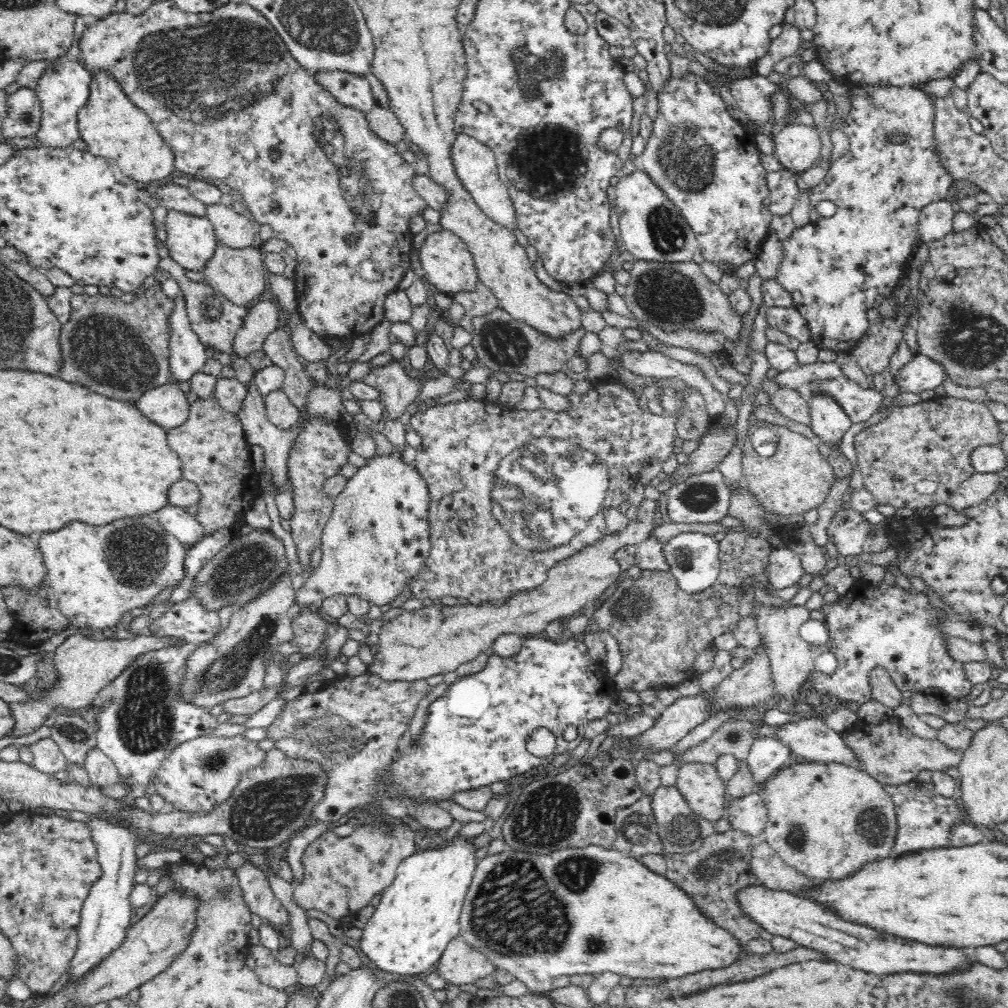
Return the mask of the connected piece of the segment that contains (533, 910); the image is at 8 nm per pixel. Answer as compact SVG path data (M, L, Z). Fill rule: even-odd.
M590 846L580 849L568 848L568 850L555 851L548 856L528 854L505 850L502 853L490 855L477 862L470 890L466 893L466 900L461 906L459 920L459 936L470 946L486 955L498 969L506 970L514 979L526 985L527 992L545 995L552 989L552 982L558 976L591 974L593 976L610 972L618 975L622 980L644 979L646 981L658 981L676 979L684 974L700 972L700 970L712 970L712 968L724 968L732 964L740 953L747 953L740 947L741 944L730 936L723 928L718 928L711 923L706 916L697 911L690 896L678 888L672 881L663 875L652 872L635 858L625 855L617 849L604 849L598 846Z

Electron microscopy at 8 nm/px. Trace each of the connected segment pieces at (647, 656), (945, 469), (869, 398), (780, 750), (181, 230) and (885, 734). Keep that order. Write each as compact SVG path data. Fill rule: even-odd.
M643 570L643 575L638 580L629 578L622 581L616 588L614 594L607 599L598 610L591 612L593 613L592 621L594 628L612 633L618 642L619 652L621 654L621 668L612 677L618 697L624 690L631 690L632 692L637 692L637 694L642 694L642 692L646 692L646 690L650 690L651 688L662 689L662 686L668 686L668 684L678 685L680 682L684 682L684 680L686 680L686 672L688 672L690 668L693 668L698 655L706 650L706 648L713 646L713 640L715 638L718 638L721 634L726 634L726 632L734 632L734 630L738 628L738 622L741 620L740 615L738 615L739 602L736 597L738 596L738 589L739 588L724 588L724 586L720 586L720 588L710 587L706 588L704 592L688 594L678 586L672 573L658 570Z
M945 396L892 409L893 413L887 419L861 431L853 442L864 488L874 495L878 506L888 505L896 510L907 508L915 512L943 504L960 484L975 473L971 465L971 450L980 445L999 444L1001 439L998 422L986 405L978 401Z
M842 376L830 380L811 380L807 384L806 399L816 396L833 398L851 424L866 422L888 403L888 398L874 388L858 386L854 380Z
M762 738L751 745L746 764L752 773L752 781L762 787L794 760L792 750L778 739Z
M169 210L166 223L170 257L186 271L201 272L215 258L220 242L206 217Z
M896 717L879 726L859 720L842 736L846 745L860 757L860 769L882 785L902 785L917 781L917 775L922 770L946 772L950 768L958 769L964 758L964 749L949 748L938 740L918 738Z

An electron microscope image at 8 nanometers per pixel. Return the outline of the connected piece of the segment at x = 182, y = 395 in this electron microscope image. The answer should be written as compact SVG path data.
M168 382L162 386L148 389L148 392L144 392L135 404L142 411L142 414L168 431L178 428L188 420L191 406L191 403L186 399L186 393Z

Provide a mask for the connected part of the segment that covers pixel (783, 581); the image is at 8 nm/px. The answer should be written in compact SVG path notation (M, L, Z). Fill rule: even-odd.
M775 547L769 551L769 580L776 588L794 586L802 575L801 558L792 549Z

